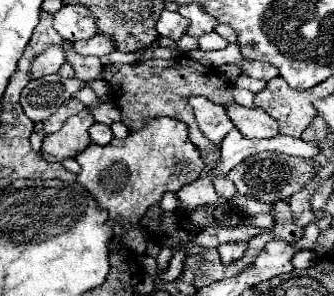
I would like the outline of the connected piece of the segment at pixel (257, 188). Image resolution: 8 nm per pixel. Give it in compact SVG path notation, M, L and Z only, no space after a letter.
M260 152L246 158L242 164L234 166L232 172L228 174L228 180L234 182L240 194L248 194L248 198L260 202L278 202L278 200L288 200L292 194L301 191L306 186L306 182L310 182L312 174L316 172L316 166L312 164L314 160L306 160L306 158L294 158L276 152Z

